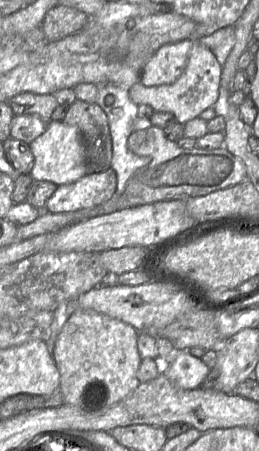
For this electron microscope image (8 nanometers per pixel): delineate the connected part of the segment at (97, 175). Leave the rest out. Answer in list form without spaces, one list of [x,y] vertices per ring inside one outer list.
[[[109,167],[103,172],[88,173],[74,183],[58,186],[46,208],[52,214],[92,208],[111,199],[116,189],[116,173]]]

